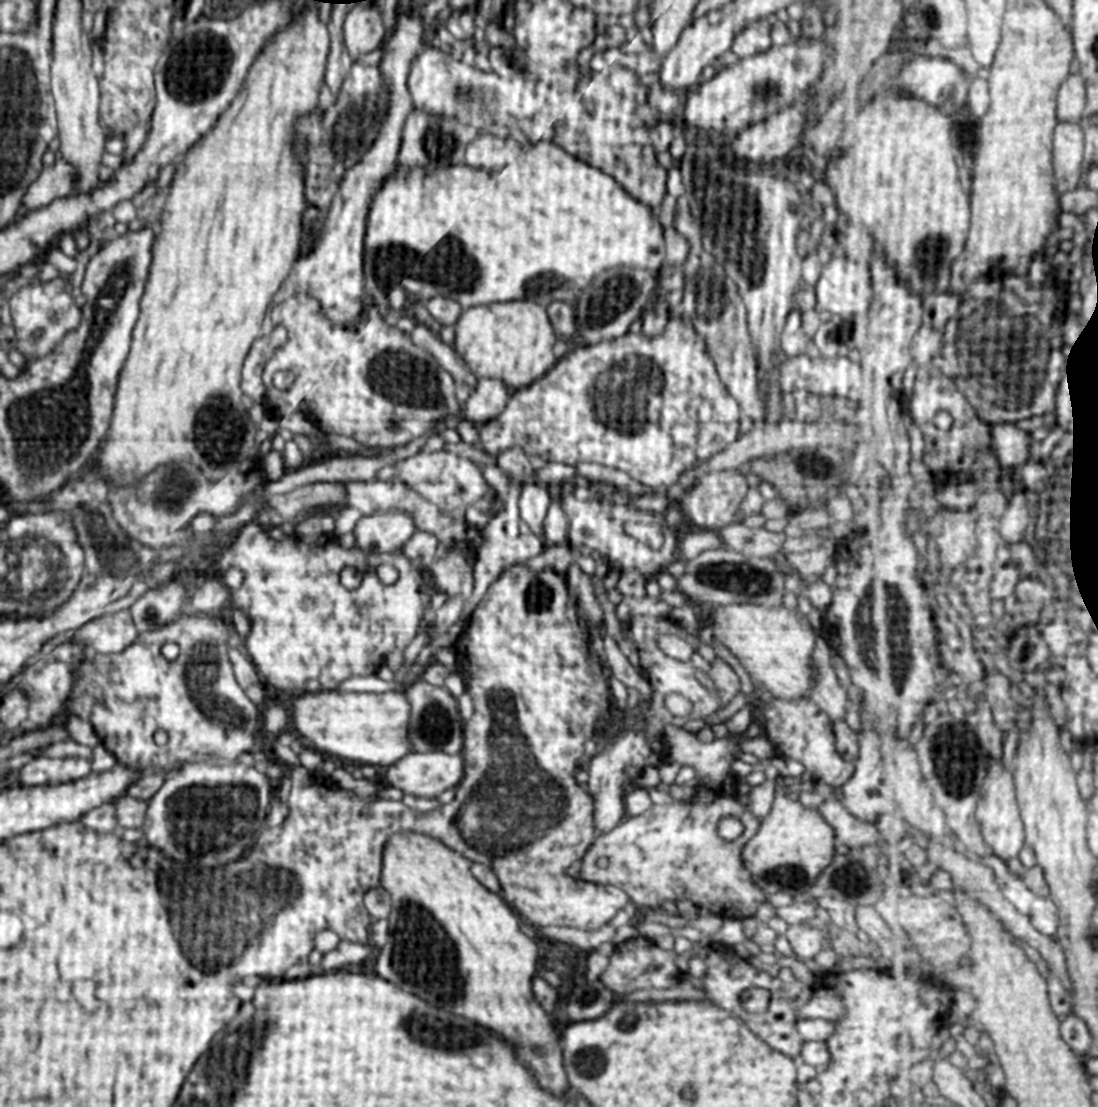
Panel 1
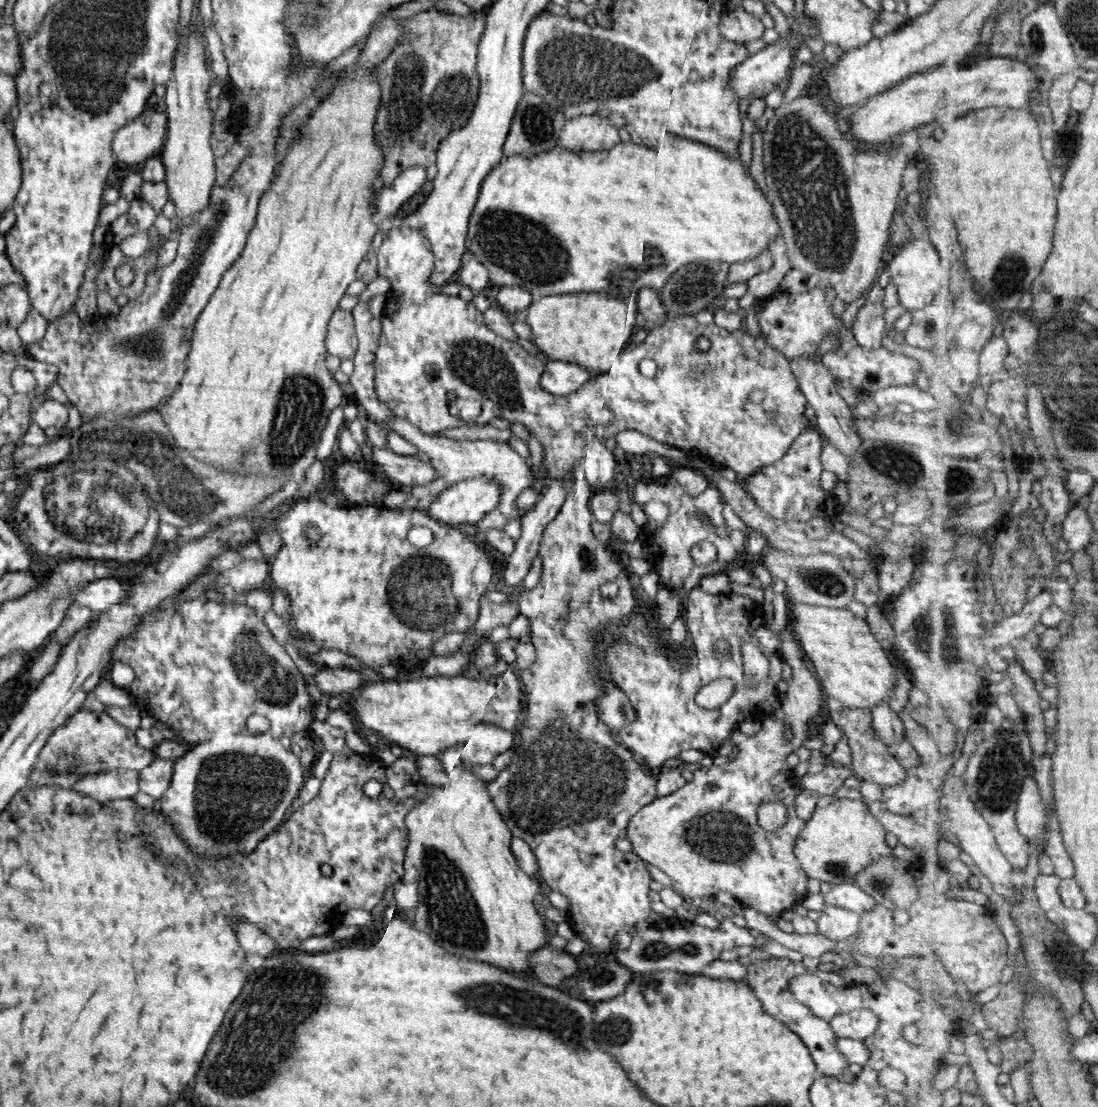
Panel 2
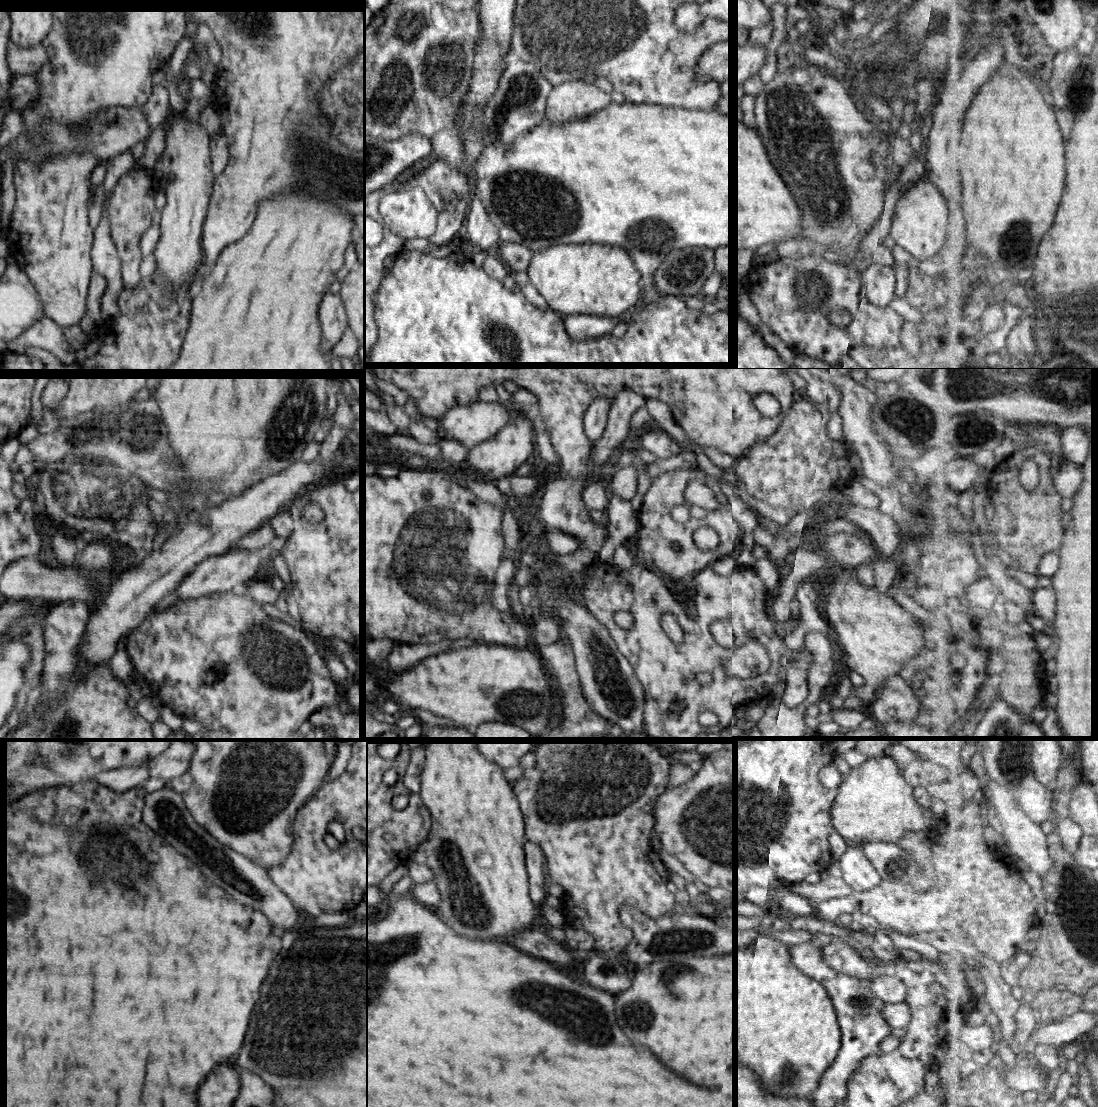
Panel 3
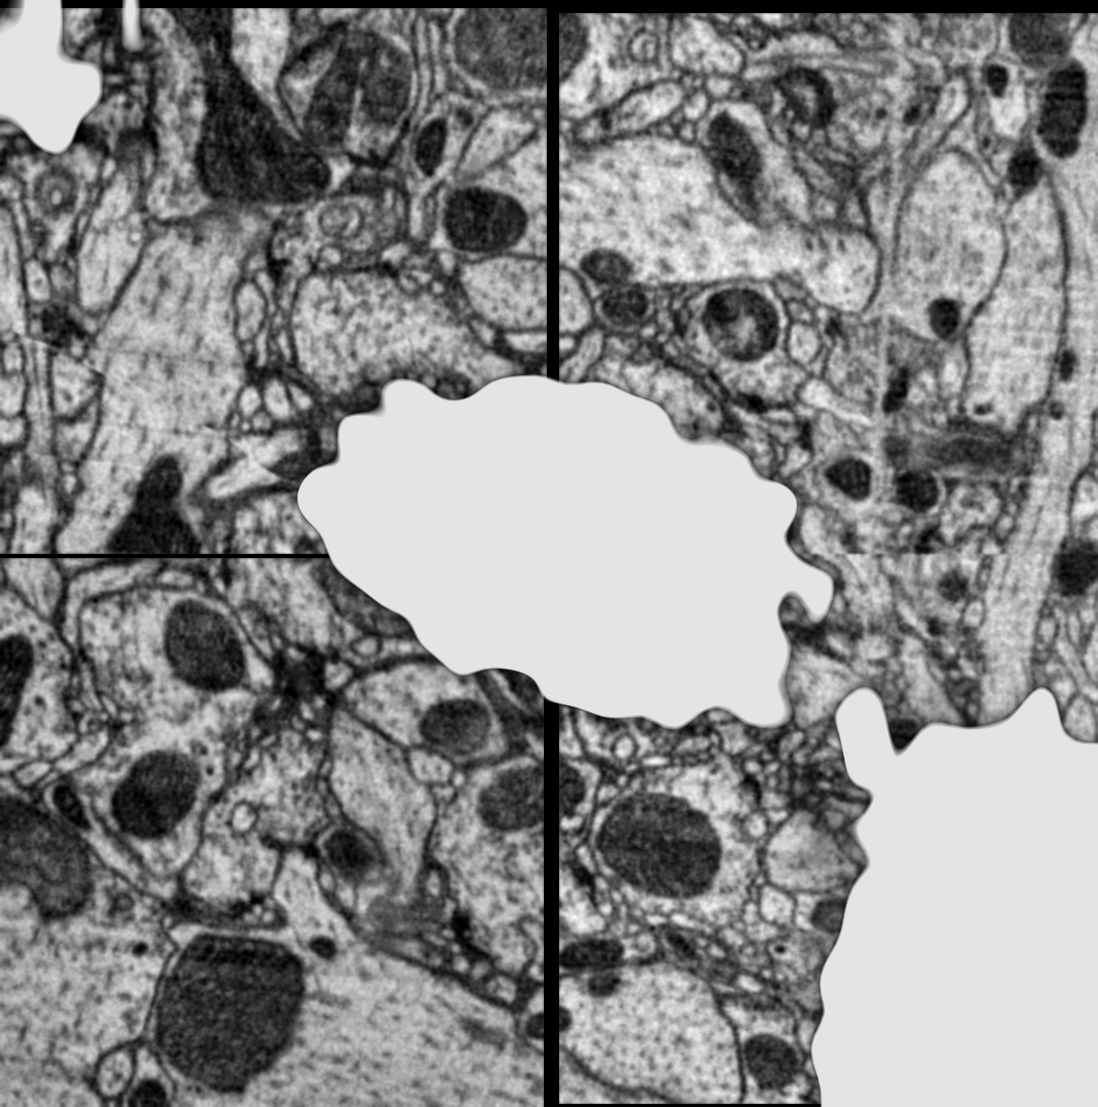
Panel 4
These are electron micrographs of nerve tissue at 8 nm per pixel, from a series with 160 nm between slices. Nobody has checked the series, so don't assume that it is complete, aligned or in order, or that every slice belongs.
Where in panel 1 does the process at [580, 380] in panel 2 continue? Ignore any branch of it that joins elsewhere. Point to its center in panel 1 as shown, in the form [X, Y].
[489, 400]

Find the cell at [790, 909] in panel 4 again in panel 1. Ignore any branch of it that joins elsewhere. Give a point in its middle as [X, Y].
[806, 941]

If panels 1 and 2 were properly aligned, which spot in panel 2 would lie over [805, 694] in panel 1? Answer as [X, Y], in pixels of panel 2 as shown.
[856, 690]

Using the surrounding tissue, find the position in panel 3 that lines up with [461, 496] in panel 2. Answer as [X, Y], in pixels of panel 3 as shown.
[472, 463]

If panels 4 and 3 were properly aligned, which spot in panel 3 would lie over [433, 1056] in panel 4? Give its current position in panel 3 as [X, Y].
[534, 1044]

